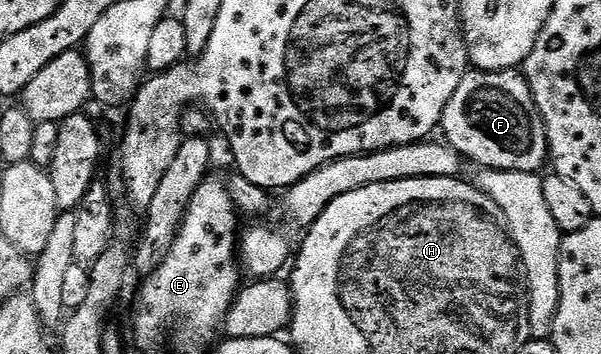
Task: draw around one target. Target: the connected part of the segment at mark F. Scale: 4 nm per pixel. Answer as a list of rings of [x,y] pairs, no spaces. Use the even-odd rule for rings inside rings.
[[[470,71],[458,83],[454,99],[444,112],[442,122],[443,140],[451,145],[461,158],[477,161],[477,166],[502,171],[522,171],[523,173],[540,173],[549,160],[548,132],[544,126],[538,107],[532,98],[528,82],[516,71]]]

